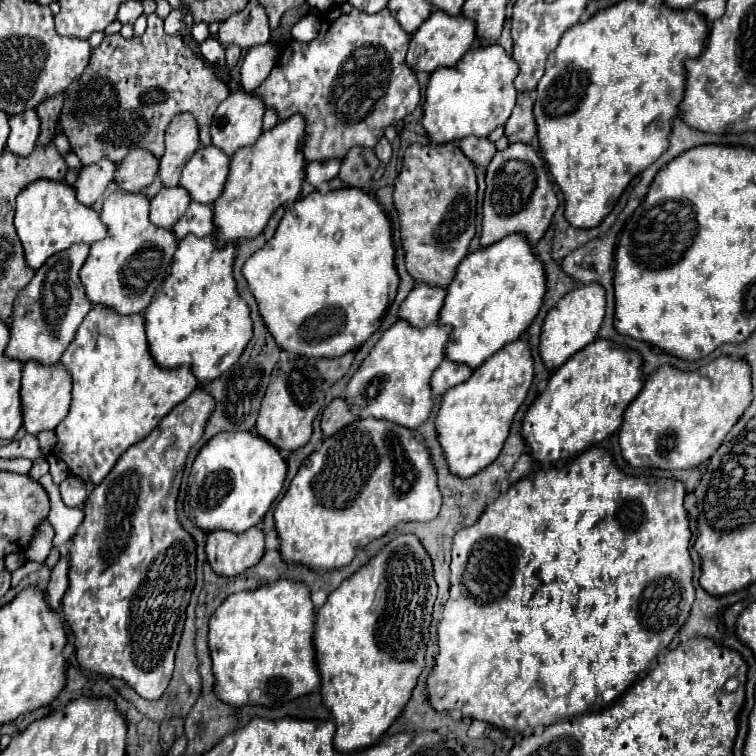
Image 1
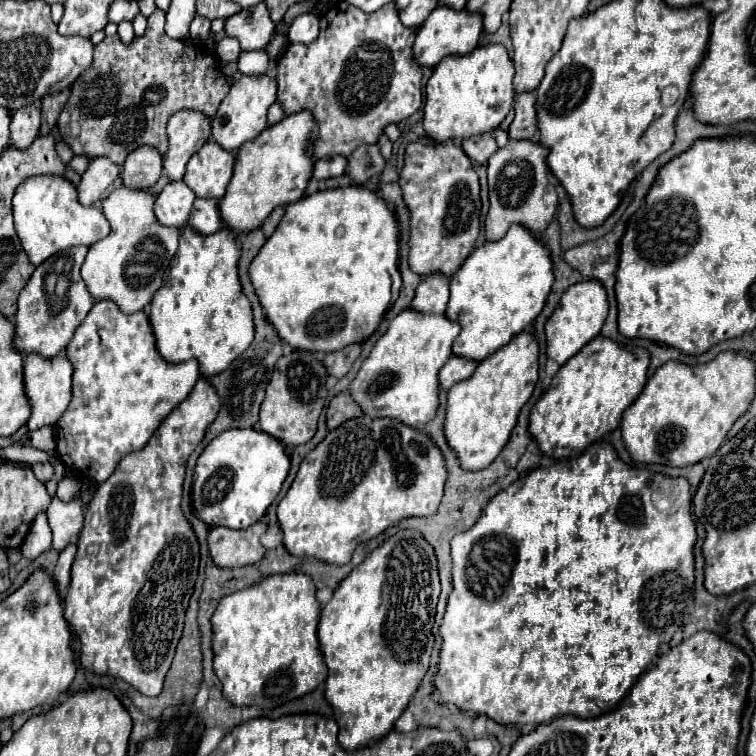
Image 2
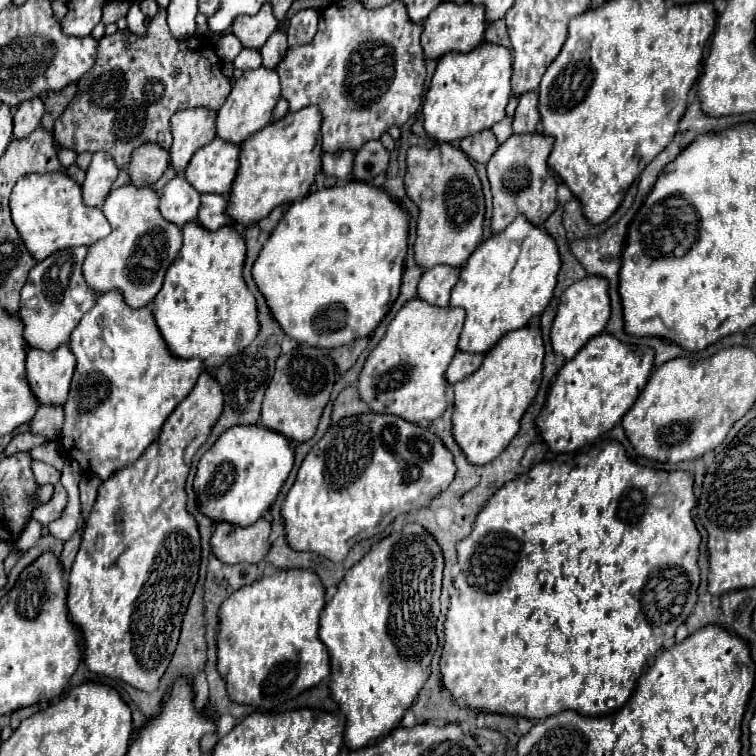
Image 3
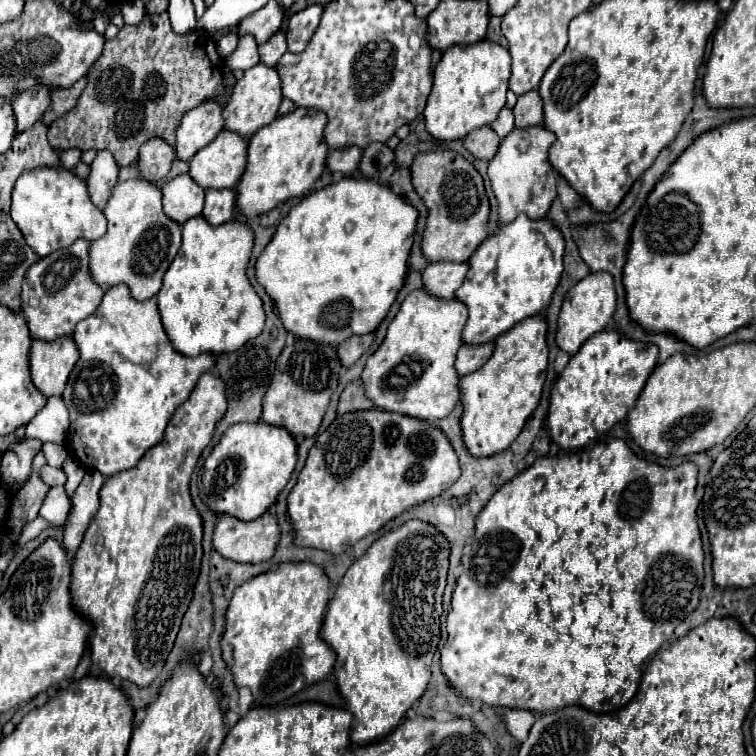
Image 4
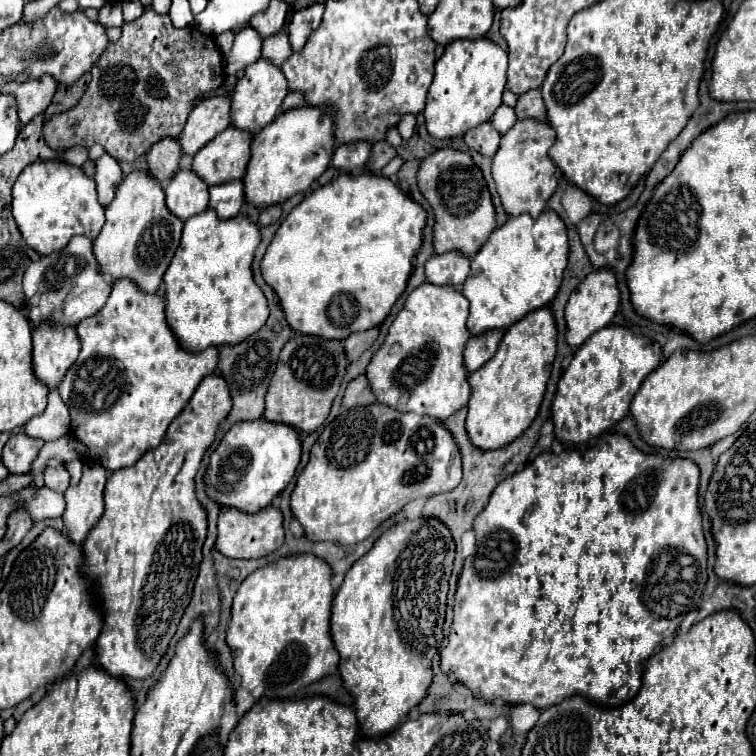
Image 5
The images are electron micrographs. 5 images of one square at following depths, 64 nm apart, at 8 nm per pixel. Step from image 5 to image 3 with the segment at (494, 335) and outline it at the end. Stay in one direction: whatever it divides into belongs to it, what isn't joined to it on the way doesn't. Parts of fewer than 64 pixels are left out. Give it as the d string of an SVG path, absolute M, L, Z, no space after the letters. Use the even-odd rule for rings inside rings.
M456 352L452 364L448 366L448 384L456 384L458 380L470 376L480 368L486 354L470 354L470 352Z

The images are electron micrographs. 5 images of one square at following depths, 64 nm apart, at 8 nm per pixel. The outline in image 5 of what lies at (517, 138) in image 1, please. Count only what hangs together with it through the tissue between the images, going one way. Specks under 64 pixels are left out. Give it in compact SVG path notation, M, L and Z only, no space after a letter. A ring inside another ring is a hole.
M530 90L518 96L518 104L516 104L516 116L522 118L536 118L536 120L546 120L546 106L542 100L540 90Z

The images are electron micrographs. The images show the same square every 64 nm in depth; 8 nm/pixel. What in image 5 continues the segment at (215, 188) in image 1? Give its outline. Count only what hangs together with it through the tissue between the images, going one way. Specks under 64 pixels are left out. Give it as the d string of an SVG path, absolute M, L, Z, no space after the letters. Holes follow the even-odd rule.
M230 126L194 156L192 170L208 184L240 180L250 162L250 146L252 136L248 136L248 132L236 132L236 128Z

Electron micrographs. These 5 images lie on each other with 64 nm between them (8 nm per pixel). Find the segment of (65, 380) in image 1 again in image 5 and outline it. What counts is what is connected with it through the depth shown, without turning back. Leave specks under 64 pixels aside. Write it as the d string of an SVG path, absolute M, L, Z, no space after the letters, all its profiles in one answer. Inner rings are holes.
M38 324L32 330L34 342L34 374L48 384L48 388L56 388L66 370L76 362L80 352L80 338L76 336L76 328L60 328L60 324Z

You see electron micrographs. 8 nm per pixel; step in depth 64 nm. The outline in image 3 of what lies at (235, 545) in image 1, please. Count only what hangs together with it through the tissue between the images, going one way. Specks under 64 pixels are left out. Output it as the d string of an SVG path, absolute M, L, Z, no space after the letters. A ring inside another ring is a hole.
M260 518L254 524L246 526L246 528L236 528L236 524L216 524L214 534L212 534L212 552L216 554L218 560L226 562L226 564L238 564L238 562L260 562L266 558L266 554L270 552L270 532L272 532L272 524L268 518Z

